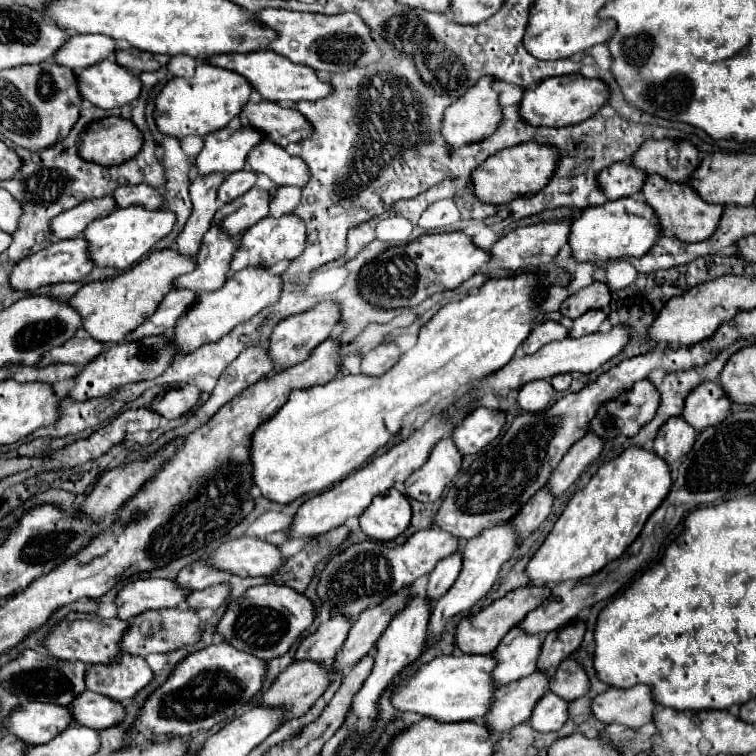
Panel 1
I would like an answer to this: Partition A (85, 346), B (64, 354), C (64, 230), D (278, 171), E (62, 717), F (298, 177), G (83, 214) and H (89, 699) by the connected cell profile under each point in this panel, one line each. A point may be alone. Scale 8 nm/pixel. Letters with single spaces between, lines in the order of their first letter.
A B
C G
D F
E
H

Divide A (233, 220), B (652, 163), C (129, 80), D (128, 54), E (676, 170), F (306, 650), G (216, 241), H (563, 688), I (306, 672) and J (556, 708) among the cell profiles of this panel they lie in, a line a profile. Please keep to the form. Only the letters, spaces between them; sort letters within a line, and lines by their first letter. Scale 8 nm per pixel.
A
B E
C
D
F
G
H
I
J

